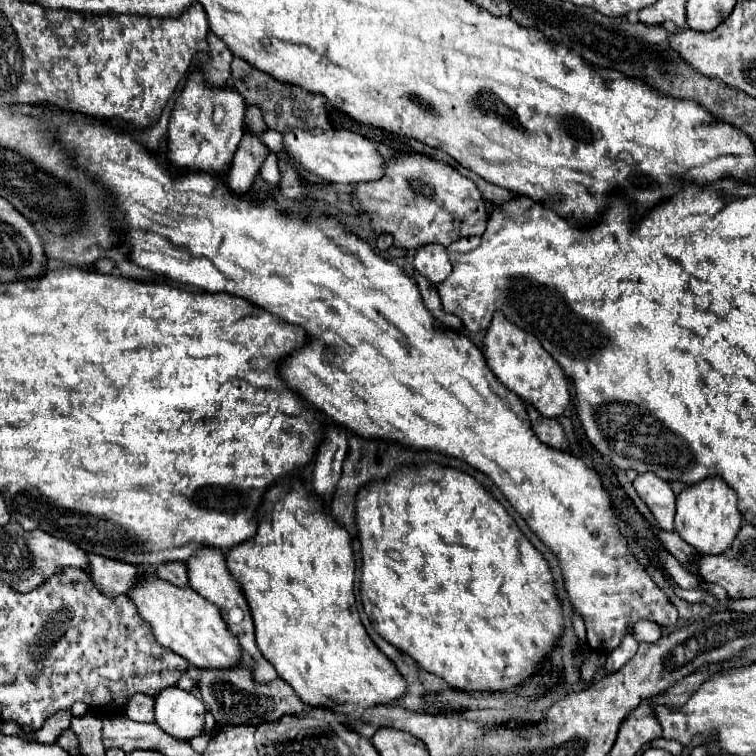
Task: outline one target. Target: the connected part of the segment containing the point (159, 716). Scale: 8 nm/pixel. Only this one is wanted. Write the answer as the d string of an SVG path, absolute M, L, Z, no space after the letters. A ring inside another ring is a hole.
M171 686L157 692L153 700L155 722L173 738L189 740L203 732L205 704L193 692Z

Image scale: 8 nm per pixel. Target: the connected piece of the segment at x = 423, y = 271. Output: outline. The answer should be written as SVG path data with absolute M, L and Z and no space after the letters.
M427 244L417 250L415 254L415 270L431 282L431 288L435 290L439 282L443 282L451 272L451 262L443 246Z

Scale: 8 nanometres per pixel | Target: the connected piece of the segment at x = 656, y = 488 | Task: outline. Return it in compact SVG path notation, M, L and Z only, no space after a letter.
M639 474L633 482L637 494L647 504L651 514L655 516L657 524L663 530L673 530L673 518L675 518L675 494L669 486L669 482L661 480L655 474Z

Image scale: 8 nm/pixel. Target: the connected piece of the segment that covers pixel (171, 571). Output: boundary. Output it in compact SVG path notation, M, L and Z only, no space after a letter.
M169 562L169 566L157 566L157 576L165 578L171 584L187 586L187 568L183 562Z

